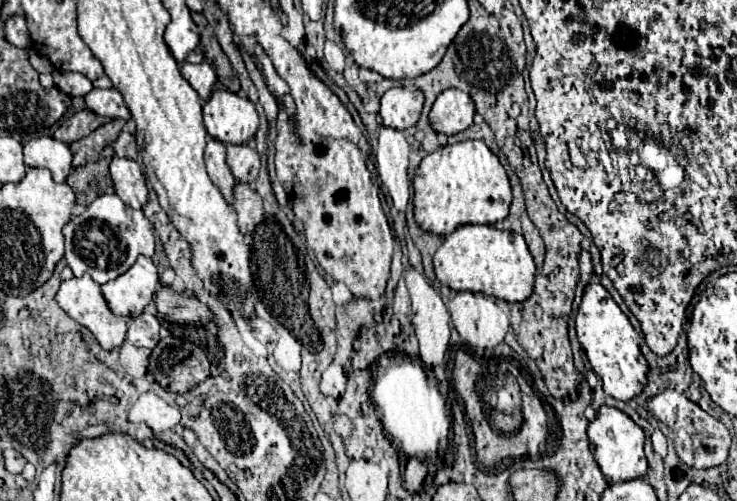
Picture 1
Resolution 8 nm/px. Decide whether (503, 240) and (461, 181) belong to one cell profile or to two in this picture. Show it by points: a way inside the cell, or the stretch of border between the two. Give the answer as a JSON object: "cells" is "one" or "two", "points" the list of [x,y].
{"cells":"two","points":[[446,236],[450,235],[450,233],[453,233],[456,229],[458,229],[458,227],[462,227],[462,225],[494,225]]}

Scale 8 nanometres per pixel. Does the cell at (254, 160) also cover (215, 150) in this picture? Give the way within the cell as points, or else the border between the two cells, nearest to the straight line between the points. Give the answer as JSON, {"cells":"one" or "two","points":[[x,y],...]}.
{"cells":"two","points":[[227,146],[226,163],[228,164],[228,167],[230,168],[230,171],[232,172],[232,175],[234,176],[234,179],[237,182]]}

